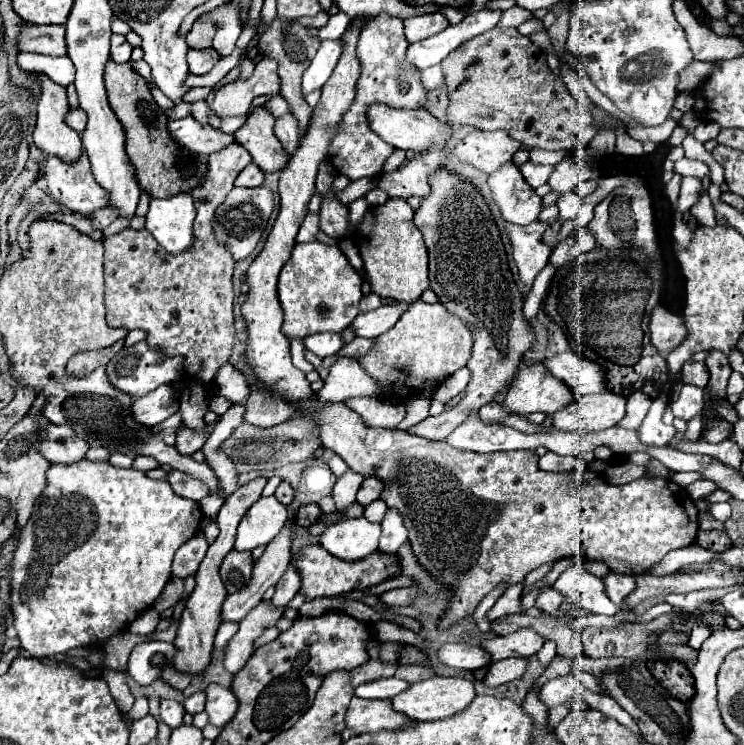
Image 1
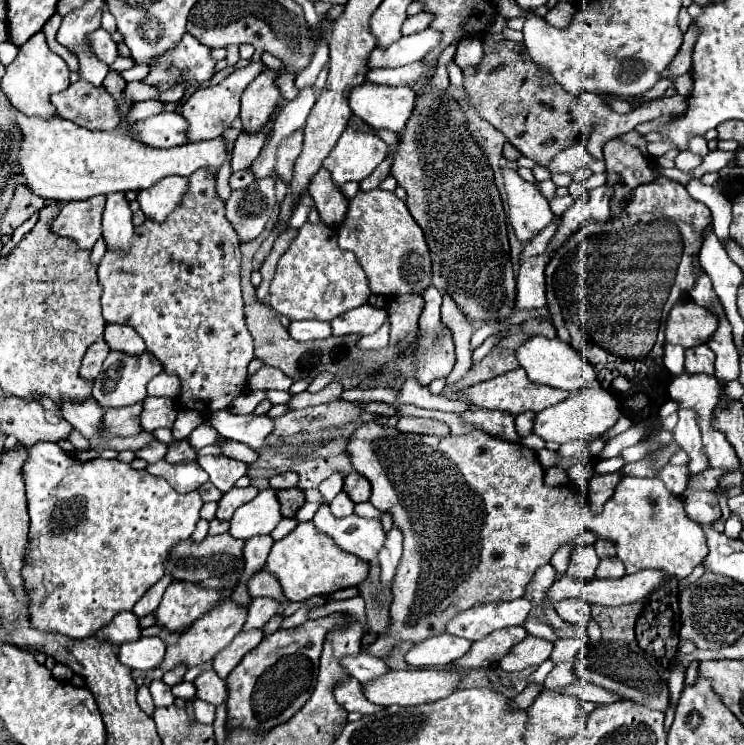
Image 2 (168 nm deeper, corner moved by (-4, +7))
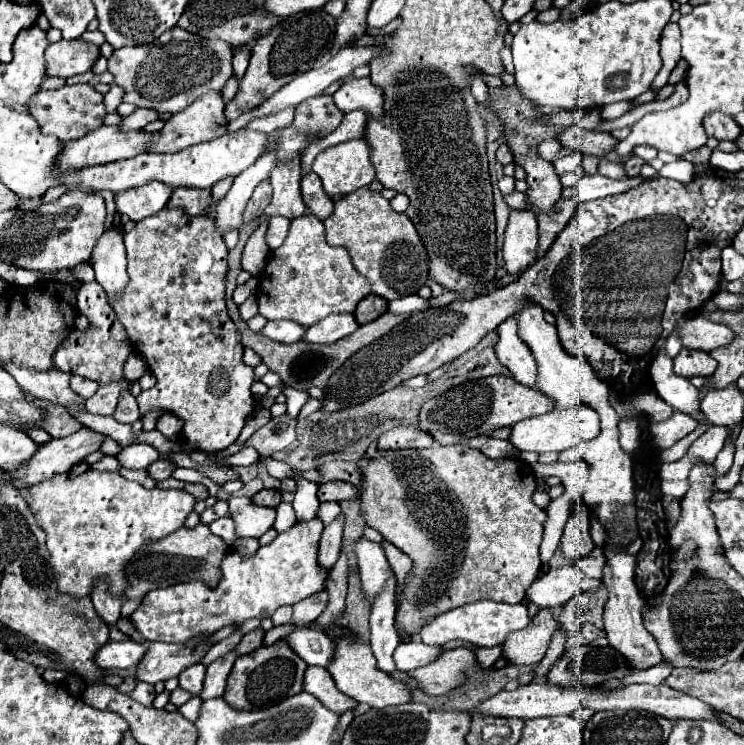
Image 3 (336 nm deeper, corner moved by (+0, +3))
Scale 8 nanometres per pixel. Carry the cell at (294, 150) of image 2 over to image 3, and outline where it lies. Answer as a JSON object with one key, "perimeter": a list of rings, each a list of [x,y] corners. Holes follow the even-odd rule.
{"perimeter":[[[300,161],[294,163],[276,163],[270,173],[270,183],[274,189],[272,201],[266,207],[266,215],[282,215],[288,219],[296,219],[306,213],[306,205],[300,195]]]}

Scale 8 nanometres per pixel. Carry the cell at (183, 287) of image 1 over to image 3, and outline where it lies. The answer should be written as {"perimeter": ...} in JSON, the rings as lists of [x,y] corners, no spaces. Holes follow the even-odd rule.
{"perimeter":[[[164,207],[162,211],[158,211],[158,215],[146,217],[140,223],[136,223],[136,227],[124,235],[124,245],[126,245],[126,253],[128,253],[128,283],[126,283],[126,291],[122,293],[122,299],[118,299],[118,303],[110,303],[114,313],[118,315],[118,321],[124,325],[128,339],[132,341],[134,349],[138,353],[142,353],[146,357],[148,369],[156,375],[156,385],[148,391],[142,391],[138,395],[138,405],[140,405],[140,413],[146,413],[150,409],[166,409],[170,413],[174,413],[176,417],[180,417],[184,421],[184,429],[182,429],[182,437],[190,443],[194,443],[200,451],[206,453],[216,453],[216,451],[224,451],[228,449],[240,435],[246,419],[252,415],[256,401],[250,393],[250,387],[254,383],[254,369],[246,367],[242,357],[244,357],[244,345],[242,339],[238,339],[238,329],[234,327],[228,311],[226,311],[226,275],[228,275],[228,247],[224,243],[224,237],[218,235],[218,231],[214,231],[214,217],[206,219],[206,215],[196,215],[190,217],[186,215],[186,211],[182,211],[182,207]]]}

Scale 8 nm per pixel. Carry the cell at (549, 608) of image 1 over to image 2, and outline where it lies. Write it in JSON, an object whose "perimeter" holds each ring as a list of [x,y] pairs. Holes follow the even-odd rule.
{"perimeter":[[[566,599],[566,603],[558,603],[558,607],[554,607],[554,609],[568,623],[588,625],[594,619],[588,603],[582,603],[580,599]]]}

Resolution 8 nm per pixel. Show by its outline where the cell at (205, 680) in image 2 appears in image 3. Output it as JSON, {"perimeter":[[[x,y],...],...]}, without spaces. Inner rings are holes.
{"perimeter":[[[192,665],[192,667],[188,667],[186,671],[180,673],[180,677],[178,677],[180,687],[196,697],[196,695],[200,695],[200,691],[204,687],[204,675],[206,675],[204,665]]]}

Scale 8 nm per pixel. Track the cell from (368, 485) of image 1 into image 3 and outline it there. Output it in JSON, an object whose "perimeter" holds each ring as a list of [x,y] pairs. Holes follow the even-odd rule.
{"perimeter":[[[330,481],[330,483],[320,485],[318,499],[320,501],[338,501],[338,503],[350,501],[350,499],[358,499],[358,489],[346,481]]]}

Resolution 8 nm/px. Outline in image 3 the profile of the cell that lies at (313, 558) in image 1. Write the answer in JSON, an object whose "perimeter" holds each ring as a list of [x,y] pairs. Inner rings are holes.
{"perimeter":[[[320,519],[298,521],[270,545],[262,545],[252,557],[240,557],[230,551],[222,561],[222,579],[216,589],[210,589],[204,581],[154,589],[146,593],[142,605],[130,619],[148,641],[184,643],[200,633],[214,633],[230,623],[242,623],[252,617],[272,617],[278,607],[294,605],[326,589],[328,571],[318,567],[318,539],[322,529]]]}

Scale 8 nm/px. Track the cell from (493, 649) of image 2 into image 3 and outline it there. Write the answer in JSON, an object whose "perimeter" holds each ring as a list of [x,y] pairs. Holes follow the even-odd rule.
{"perimeter":[[[458,647],[442,653],[434,663],[410,671],[410,675],[418,679],[426,693],[442,695],[462,685],[462,671],[466,671],[470,663],[478,663],[476,651],[470,651],[470,647]]]}

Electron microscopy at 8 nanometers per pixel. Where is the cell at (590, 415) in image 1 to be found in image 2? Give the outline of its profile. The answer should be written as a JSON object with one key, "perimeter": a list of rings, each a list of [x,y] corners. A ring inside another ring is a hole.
{"perimeter":[[[594,385],[590,389],[580,389],[578,393],[570,395],[566,401],[536,413],[532,433],[544,441],[568,443],[574,439],[582,439],[586,435],[602,435],[604,431],[608,431],[618,421],[618,417],[620,417],[618,401],[606,389]]]}

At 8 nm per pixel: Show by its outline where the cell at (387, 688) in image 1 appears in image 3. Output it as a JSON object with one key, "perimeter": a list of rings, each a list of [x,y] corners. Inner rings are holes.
{"perimeter":[[[298,629],[286,641],[308,665],[326,667],[334,661],[334,641],[316,629]]]}

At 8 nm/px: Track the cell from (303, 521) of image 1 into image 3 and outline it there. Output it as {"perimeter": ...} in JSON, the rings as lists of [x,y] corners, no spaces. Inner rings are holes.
{"perimeter":[[[262,489],[260,493],[256,493],[252,497],[252,501],[256,505],[266,505],[266,507],[274,507],[276,509],[282,503],[282,495],[278,491],[274,491],[274,489]]]}

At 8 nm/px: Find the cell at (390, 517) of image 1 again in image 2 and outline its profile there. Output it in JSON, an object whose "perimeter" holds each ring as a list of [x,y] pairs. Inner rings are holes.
{"perimeter":[[[392,527],[390,533],[386,535],[386,543],[380,551],[380,583],[390,585],[396,575],[396,567],[402,557],[402,533]]]}

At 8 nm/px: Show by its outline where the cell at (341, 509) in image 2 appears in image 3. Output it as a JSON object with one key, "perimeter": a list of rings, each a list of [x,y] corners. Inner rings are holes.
{"perimeter":[[[340,513],[330,525],[324,527],[320,537],[320,551],[318,551],[318,563],[326,569],[330,569],[342,551],[342,531],[344,531],[346,517]]]}

